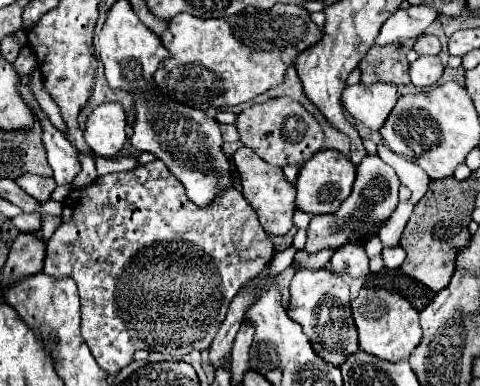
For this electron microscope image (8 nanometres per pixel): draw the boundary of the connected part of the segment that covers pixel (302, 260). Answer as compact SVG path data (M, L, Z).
M300 250L296 254L296 258L294 258L294 264L298 264L300 268L312 268L312 270L316 270L316 268L326 266L330 262L332 254L334 254L332 250L320 250L318 254L306 254L304 250Z

